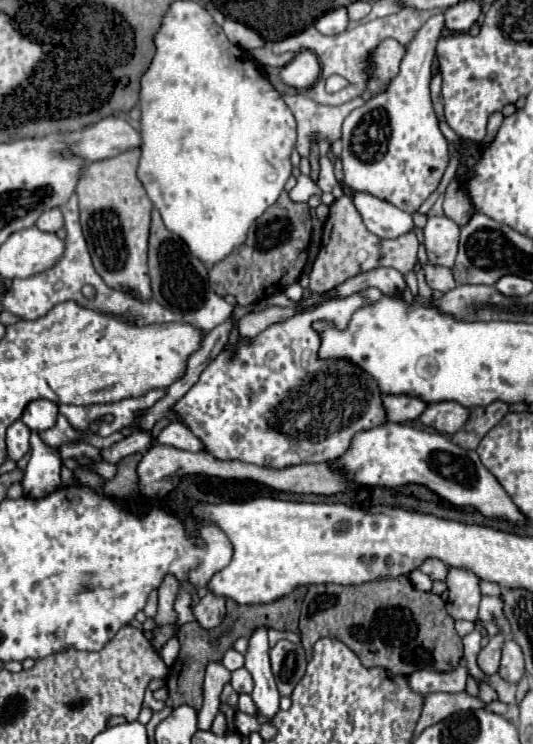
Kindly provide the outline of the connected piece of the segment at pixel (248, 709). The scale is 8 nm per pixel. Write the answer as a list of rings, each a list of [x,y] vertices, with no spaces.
[[[241,694],[239,696],[237,710],[245,712],[245,714],[251,714],[251,716],[257,716],[257,704],[253,704],[253,698],[249,694]]]

